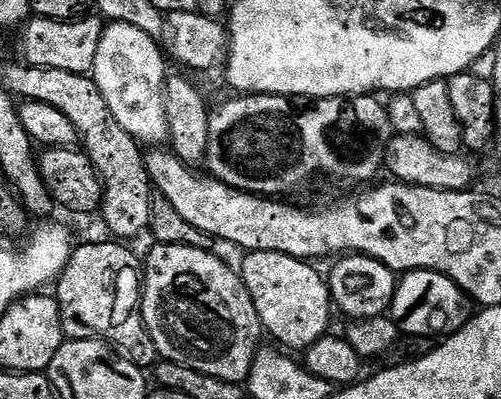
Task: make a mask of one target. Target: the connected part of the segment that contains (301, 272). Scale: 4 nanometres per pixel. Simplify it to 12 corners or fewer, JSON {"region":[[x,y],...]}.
{"region":[[249,252],[239,272],[281,349],[329,335],[327,279],[307,260]]}

